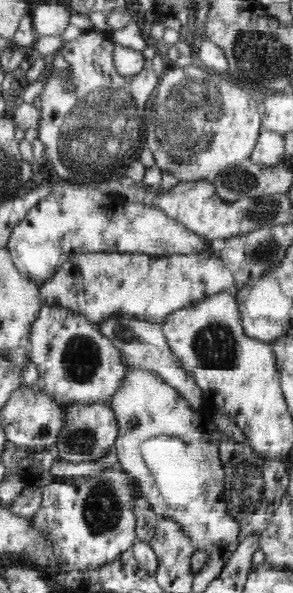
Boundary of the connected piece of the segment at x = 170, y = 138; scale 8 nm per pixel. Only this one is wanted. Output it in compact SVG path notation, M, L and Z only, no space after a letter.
M174 66L159 78L155 93L151 93L151 97L147 98L147 113L143 112L141 117L147 139L142 141L142 144L153 152L156 166L165 173L172 173L179 182L212 182L222 169L249 160L257 145L263 128L261 105L253 100L249 91L239 89L239 85L231 84L231 81L217 75L218 73L207 67Z

